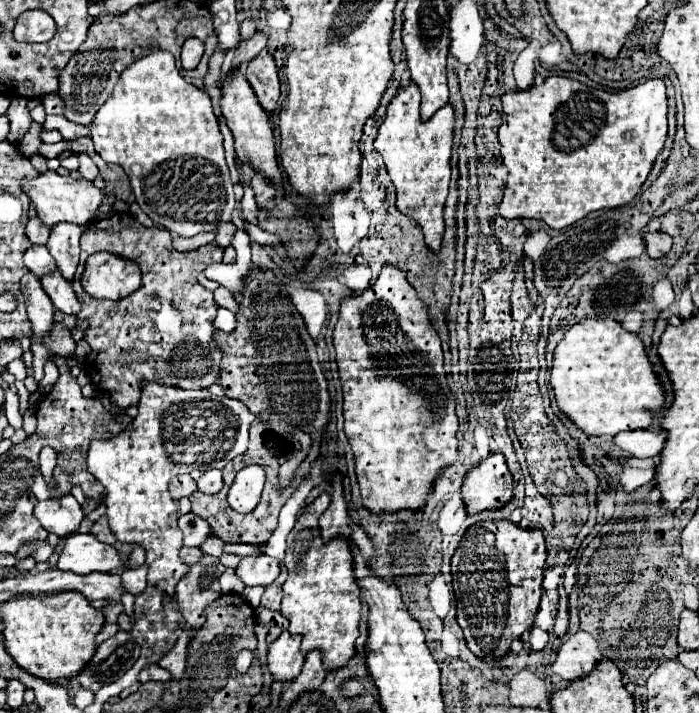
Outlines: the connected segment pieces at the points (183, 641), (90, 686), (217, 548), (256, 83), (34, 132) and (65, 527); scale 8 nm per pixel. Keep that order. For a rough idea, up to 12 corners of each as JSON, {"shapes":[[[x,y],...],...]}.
{"shapes":[[[191,634],[177,644],[157,662],[173,678],[183,676]],[[119,630],[77,676],[91,692],[119,680],[139,644]],[[209,536],[199,548],[205,554],[221,556],[223,540]],[[263,52],[245,68],[261,108],[271,114],[279,100],[273,56]],[[33,122],[19,144],[19,154],[31,158],[41,146],[41,124]],[[71,494],[39,502],[35,516],[59,538],[75,534],[85,518]]]}

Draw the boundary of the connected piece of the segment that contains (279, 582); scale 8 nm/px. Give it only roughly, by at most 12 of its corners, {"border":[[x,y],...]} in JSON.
{"border":[[280,565],[281,572],[273,584],[267,586],[261,606],[269,610],[281,608],[281,586],[287,578],[287,568]]}

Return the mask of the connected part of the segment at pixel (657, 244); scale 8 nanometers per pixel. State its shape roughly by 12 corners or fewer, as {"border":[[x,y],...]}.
{"border":[[647,232],[643,238],[651,258],[663,258],[673,246],[665,232]]}

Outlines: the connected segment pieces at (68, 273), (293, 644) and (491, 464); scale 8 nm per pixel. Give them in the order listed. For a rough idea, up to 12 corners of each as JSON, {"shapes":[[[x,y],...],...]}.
{"shapes":[[[75,224],[53,228],[47,248],[57,270],[73,282],[79,264],[79,238]],[[287,630],[269,646],[267,670],[273,682],[301,674],[301,638]],[[489,454],[461,486],[467,514],[503,508],[513,478]]]}

